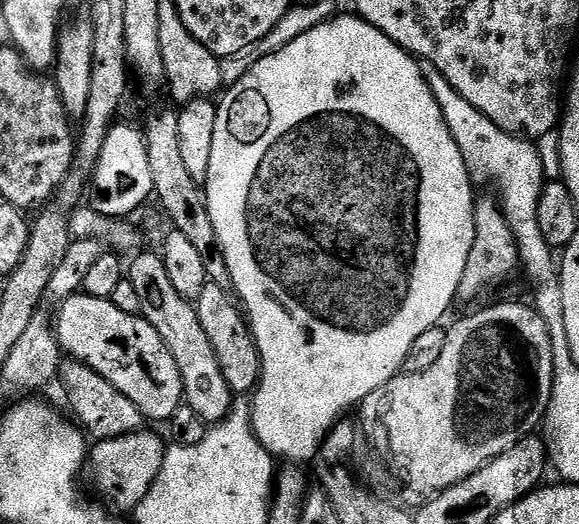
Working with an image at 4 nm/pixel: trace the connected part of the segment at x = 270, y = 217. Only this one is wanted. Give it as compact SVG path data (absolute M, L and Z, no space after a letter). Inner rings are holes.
M337 16L329 21L318 24L310 32L298 36L286 48L275 50L272 54L265 54L243 74L237 82L231 83L223 91L224 99L219 99L216 108L216 123L214 124L214 148L210 148L210 168L208 176L203 183L202 189L208 204L208 215L214 224L214 232L218 236L218 244L224 253L224 259L228 265L228 271L232 277L232 290L235 297L242 303L246 311L246 317L252 327L252 338L256 342L256 347L260 353L260 384L258 389L250 398L250 417L252 420L252 430L256 434L258 441L265 446L269 454L277 459L288 458L289 463L305 464L312 457L321 453L325 438L332 433L332 427L341 421L342 416L348 409L359 407L370 392L386 385L391 378L401 373L406 355L410 352L410 347L426 328L434 328L441 325L445 320L444 313L456 302L458 284L462 284L462 272L466 269L466 256L470 256L470 244L474 244L474 212L476 211L477 195L472 194L473 175L470 167L464 160L464 153L458 148L450 128L444 122L444 117L440 111L440 106L436 103L436 97L432 95L432 89L426 84L426 80L420 71L420 63L408 51L402 49L390 36L383 34L378 28L374 28L369 22L364 21L359 16L343 18Z

